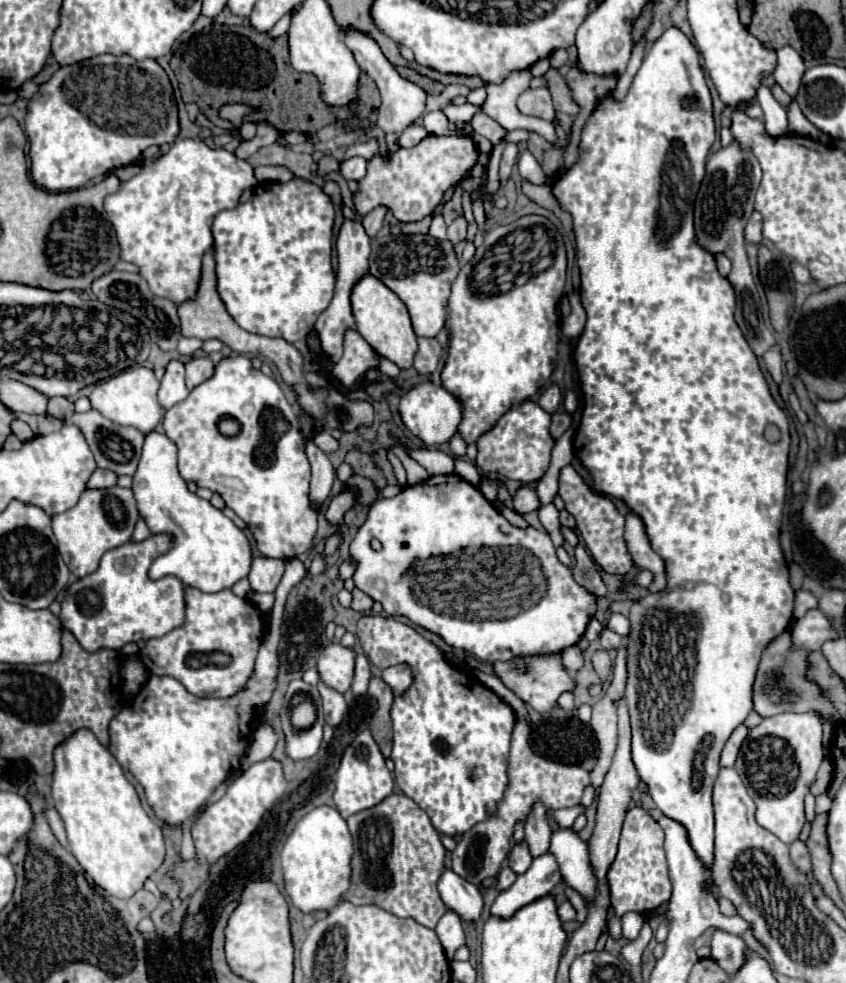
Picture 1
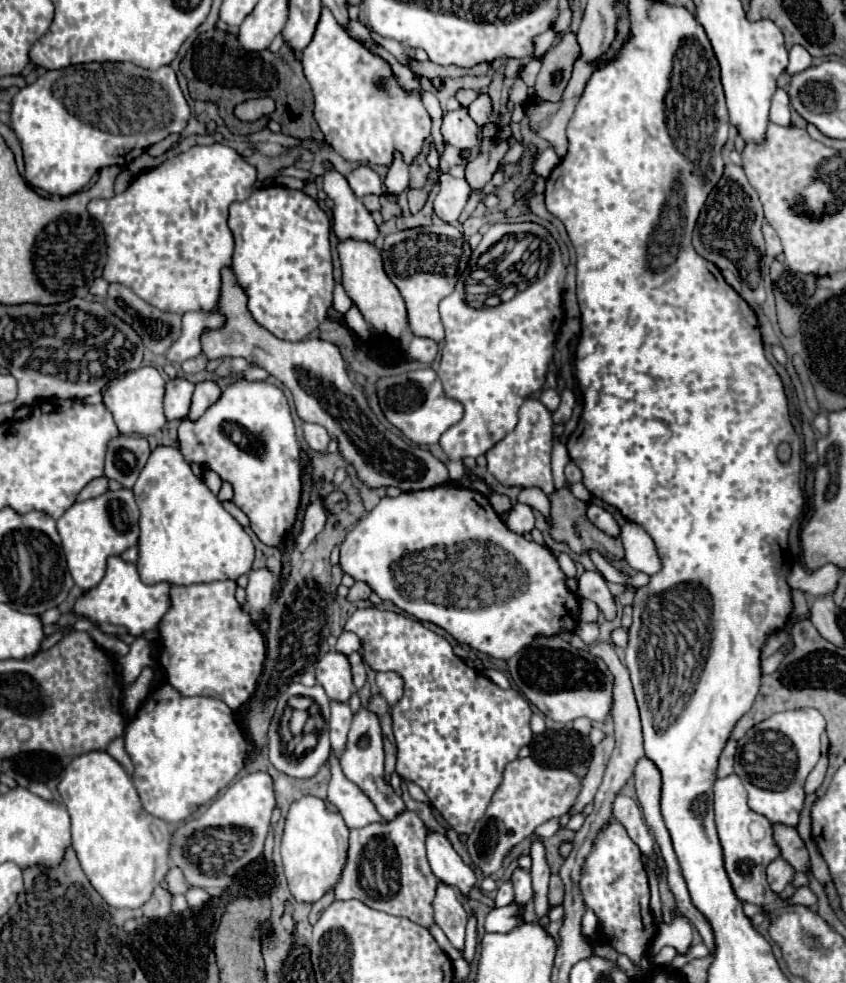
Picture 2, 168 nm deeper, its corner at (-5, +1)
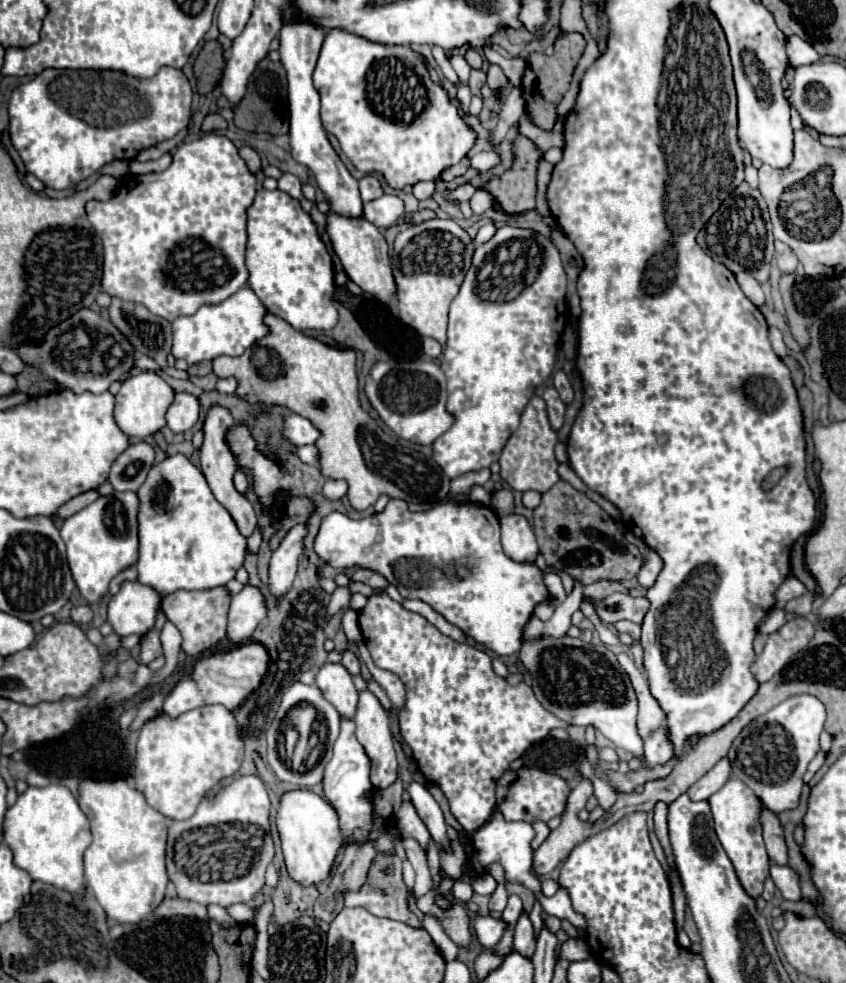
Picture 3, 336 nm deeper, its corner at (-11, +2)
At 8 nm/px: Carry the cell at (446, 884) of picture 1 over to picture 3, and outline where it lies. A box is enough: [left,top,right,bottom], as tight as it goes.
[409,782,449,850]

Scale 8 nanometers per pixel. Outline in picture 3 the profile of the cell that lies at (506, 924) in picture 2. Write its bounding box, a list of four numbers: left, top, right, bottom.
[473,916,505,948]

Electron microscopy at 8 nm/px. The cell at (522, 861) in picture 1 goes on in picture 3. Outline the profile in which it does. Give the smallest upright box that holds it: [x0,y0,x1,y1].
[513,912,535,958]

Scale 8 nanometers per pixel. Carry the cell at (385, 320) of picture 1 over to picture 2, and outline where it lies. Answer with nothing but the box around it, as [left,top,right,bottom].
[339,241,409,339]

